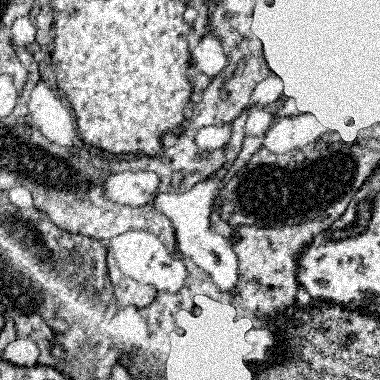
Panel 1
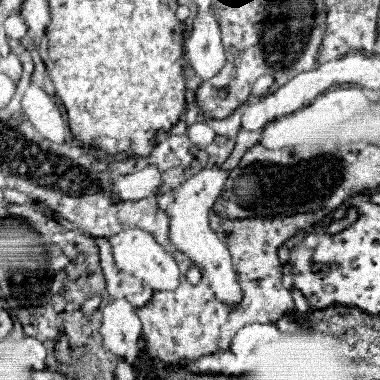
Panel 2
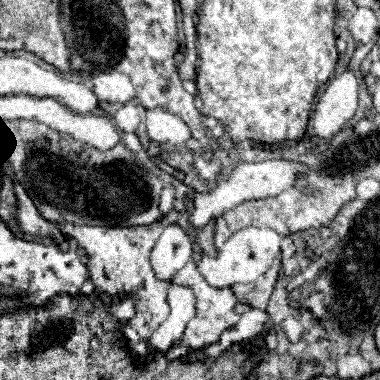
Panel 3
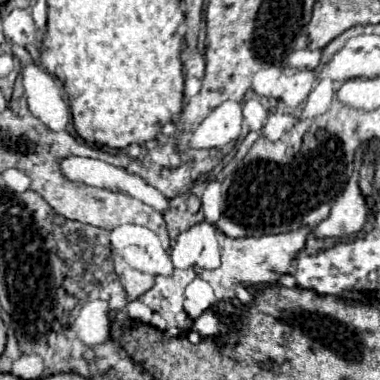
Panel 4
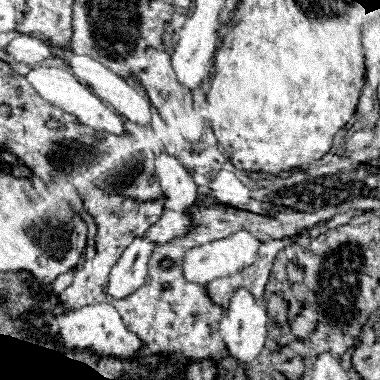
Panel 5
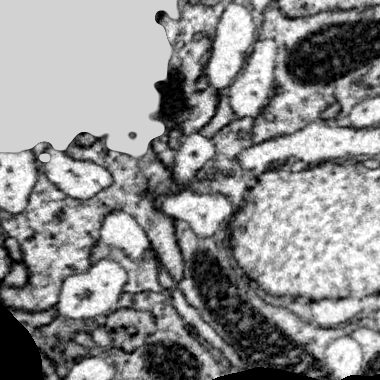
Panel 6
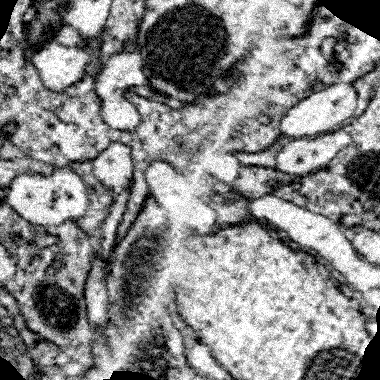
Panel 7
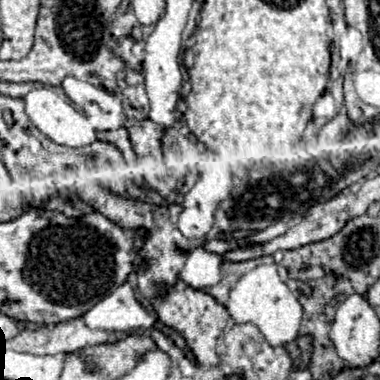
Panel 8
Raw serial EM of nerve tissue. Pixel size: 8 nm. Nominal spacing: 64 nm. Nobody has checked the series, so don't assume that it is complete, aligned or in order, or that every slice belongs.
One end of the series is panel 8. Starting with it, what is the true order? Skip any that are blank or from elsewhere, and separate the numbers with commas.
8, 7, 6, 5, 2, 1, 3, 4

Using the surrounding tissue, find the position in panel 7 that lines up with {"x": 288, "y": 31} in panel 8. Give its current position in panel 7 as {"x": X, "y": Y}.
{"x": 279, "y": 356}

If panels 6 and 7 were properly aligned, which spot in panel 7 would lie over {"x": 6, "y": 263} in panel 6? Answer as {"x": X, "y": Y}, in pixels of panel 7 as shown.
{"x": 2, "y": 118}

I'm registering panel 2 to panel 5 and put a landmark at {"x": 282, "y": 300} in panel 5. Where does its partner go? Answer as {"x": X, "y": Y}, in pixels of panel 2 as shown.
{"x": 85, "y": 289}

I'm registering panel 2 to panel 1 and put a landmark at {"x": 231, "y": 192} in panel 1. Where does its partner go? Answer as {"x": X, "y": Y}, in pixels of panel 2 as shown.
{"x": 224, "y": 188}

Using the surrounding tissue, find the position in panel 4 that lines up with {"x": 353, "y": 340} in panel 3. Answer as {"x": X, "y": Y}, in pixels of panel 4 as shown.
{"x": 29, "y": 339}

